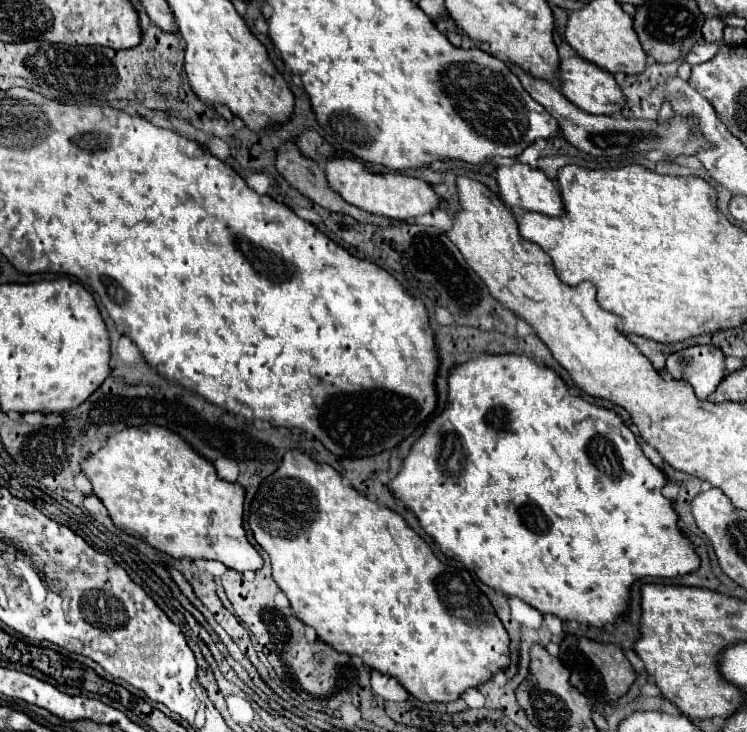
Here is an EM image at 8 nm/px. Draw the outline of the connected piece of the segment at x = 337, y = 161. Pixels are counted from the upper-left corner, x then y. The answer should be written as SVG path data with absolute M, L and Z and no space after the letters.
M331 157L325 165L325 177L329 181L329 187L335 193L339 193L347 203L363 211L369 211L373 215L381 215L395 221L413 219L423 213L431 213L439 205L439 197L425 181L399 173L385 173L385 175L373 173L365 169L361 161L349 157Z

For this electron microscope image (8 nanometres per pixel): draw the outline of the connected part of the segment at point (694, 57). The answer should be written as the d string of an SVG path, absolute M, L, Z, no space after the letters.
M703 43L703 45L695 45L695 49L687 55L687 63L691 65L697 65L697 63L703 63L703 61L709 61L711 57L717 55L717 49L719 49L719 43Z

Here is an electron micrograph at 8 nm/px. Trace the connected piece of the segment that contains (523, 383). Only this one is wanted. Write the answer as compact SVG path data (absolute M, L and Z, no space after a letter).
M507 353L473 357L453 367L449 375L447 409L451 425L427 425L425 433L413 443L397 477L389 483L389 489L417 515L423 531L439 543L441 551L447 557L461 561L491 589L507 597L519 597L543 615L553 613L559 619L603 627L605 623L613 623L615 615L627 609L629 587L633 581L641 577L685 575L699 567L699 557L695 555L693 545L677 527L677 513L673 511L671 501L667 501L661 493L665 487L665 475L643 455L635 435L615 411L593 405L583 397L571 395L563 379L553 369L537 367L525 355Z

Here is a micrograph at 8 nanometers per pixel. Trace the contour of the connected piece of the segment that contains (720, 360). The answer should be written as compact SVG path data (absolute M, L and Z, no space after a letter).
M695 345L669 355L669 375L677 381L687 381L699 399L707 399L727 375L725 355L715 345Z

